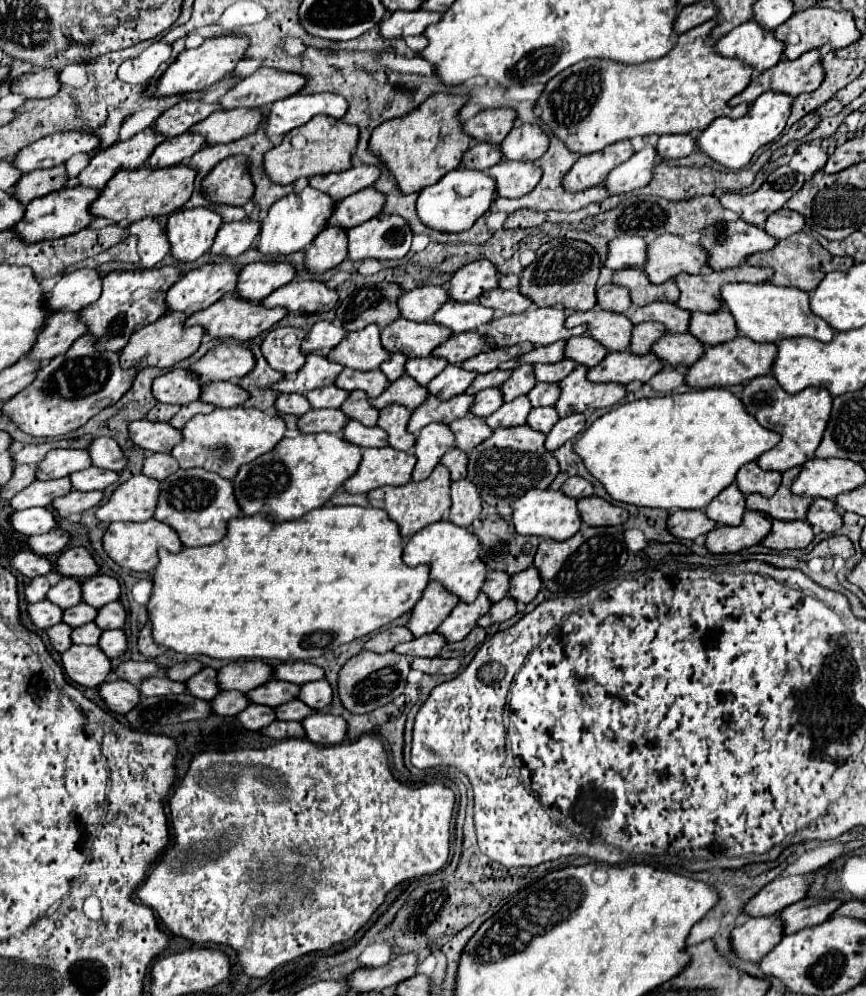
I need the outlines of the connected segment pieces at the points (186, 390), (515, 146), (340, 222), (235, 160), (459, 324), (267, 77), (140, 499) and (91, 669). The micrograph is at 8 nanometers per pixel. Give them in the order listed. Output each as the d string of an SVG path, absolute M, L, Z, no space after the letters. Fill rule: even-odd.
M172 369L166 375L160 375L152 383L152 395L160 403L178 403L186 405L200 399L200 379L190 369Z
M524 123L506 135L502 141L502 151L504 157L512 161L536 161L544 155L548 145L550 139L538 125Z
M368 187L364 191L358 191L346 199L342 199L328 225L342 227L342 229L352 229L356 225L362 225L364 221L372 219L374 215L380 215L384 207L384 193L376 191L374 187Z
M232 155L220 161L204 179L202 191L212 203L246 205L254 191L252 177L248 175L248 159Z
M448 299L440 311L434 315L434 323L448 327L452 333L464 333L474 331L486 325L492 319L494 311L488 307L482 307L480 303L458 303Z
M260 67L254 75L236 83L222 99L224 109L234 107L264 107L276 103L278 99L286 99L300 89L304 89L306 79L298 73L284 73L270 67Z
M134 475L124 481L112 497L96 509L96 519L104 523L112 521L148 521L156 509L160 483L146 475Z
M72 645L60 657L66 675L82 687L98 687L112 671L110 659L90 645Z

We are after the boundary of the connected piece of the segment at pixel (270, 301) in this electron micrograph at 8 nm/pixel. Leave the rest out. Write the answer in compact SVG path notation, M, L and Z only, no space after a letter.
M292 281L280 287L262 303L266 307L284 307L290 313L324 313L330 311L338 301L336 289L328 287L324 281Z

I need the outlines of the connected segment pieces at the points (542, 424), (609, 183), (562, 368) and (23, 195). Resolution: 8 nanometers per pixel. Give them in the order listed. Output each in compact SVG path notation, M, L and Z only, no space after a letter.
M536 407L528 415L528 425L540 433L548 433L552 425L558 421L558 413L554 407Z
M646 137L646 145L638 153L634 153L626 163L610 171L606 179L606 189L610 191L610 195L630 193L634 189L646 187L652 181L654 161L656 161L656 145L648 143Z
M564 359L552 365L536 365L534 375L536 375L536 381L542 381L542 383L560 383L574 367L576 363L572 363L570 359Z
M64 165L58 167L50 167L50 169L40 169L40 171L32 171L26 173L18 183L16 183L16 199L20 199L20 203L28 205L32 199L44 197L56 189L62 189L68 181L68 173Z

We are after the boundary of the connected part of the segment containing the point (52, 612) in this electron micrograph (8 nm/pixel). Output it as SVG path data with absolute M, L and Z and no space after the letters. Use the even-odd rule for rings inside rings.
M48 599L38 601L38 603L30 603L26 607L30 621L38 627L38 629L48 629L56 623L62 621L62 609L56 607L54 603L48 603Z

